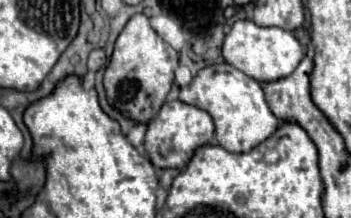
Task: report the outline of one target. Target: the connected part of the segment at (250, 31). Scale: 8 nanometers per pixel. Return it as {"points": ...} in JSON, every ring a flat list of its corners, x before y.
{"points":[[238,19,224,37,222,55,226,63,256,81,276,81,288,77,298,67,304,57,304,49,292,31,280,27,260,27,250,19]]}

